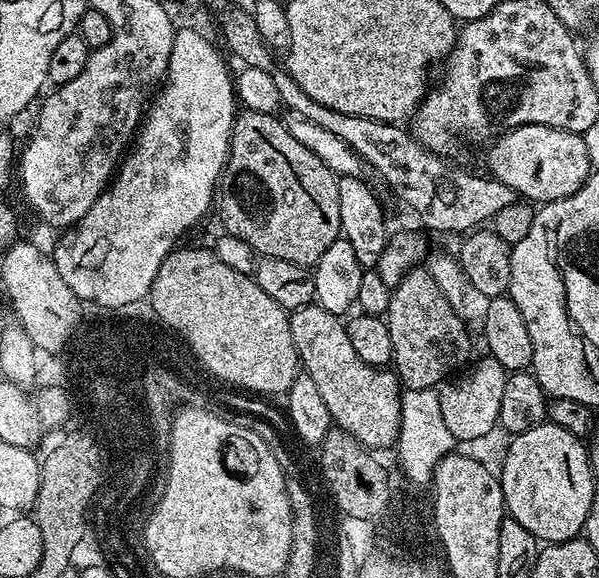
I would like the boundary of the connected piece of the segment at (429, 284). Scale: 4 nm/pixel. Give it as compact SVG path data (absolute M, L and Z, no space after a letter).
M420 265L407 273L390 292L385 322L393 340L393 370L406 390L438 388L460 370L471 351L468 324L458 310L445 299L441 288Z

